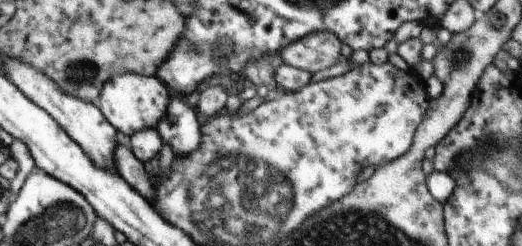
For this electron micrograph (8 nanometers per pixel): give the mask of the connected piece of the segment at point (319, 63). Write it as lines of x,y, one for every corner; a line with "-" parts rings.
316,32
287,45
279,56
284,64
313,74
316,71
324,71
344,59
340,53
342,44
333,33

